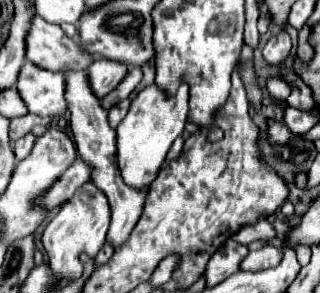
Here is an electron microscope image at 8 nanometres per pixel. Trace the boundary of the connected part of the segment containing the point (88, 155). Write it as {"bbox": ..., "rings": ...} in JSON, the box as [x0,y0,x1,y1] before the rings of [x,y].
{"bbox":[67,73,149,247],"rings":[[[87,73],[67,75],[67,101],[71,103],[71,107],[69,107],[69,113],[71,113],[69,125],[71,125],[75,145],[77,145],[77,151],[81,155],[81,159],[91,167],[93,183],[99,189],[105,191],[107,199],[111,203],[113,215],[111,215],[111,227],[109,227],[109,233],[107,233],[107,241],[111,241],[115,247],[119,247],[119,245],[123,245],[127,241],[131,229],[139,221],[149,189],[147,187],[135,189],[135,187],[123,183],[123,177],[119,175],[119,165],[117,165],[117,133],[115,133],[115,129],[109,127],[107,111],[101,107],[99,99],[89,89],[91,87],[87,83]]]}

